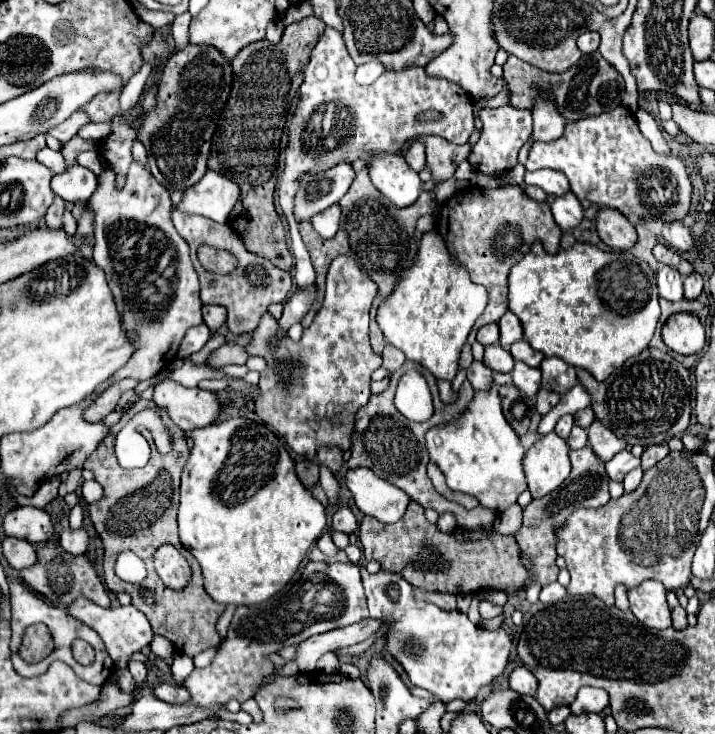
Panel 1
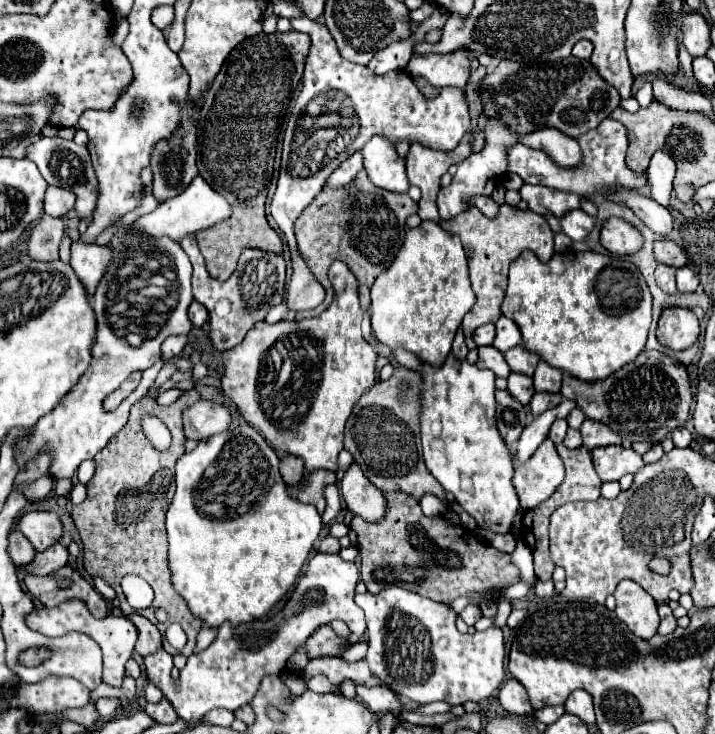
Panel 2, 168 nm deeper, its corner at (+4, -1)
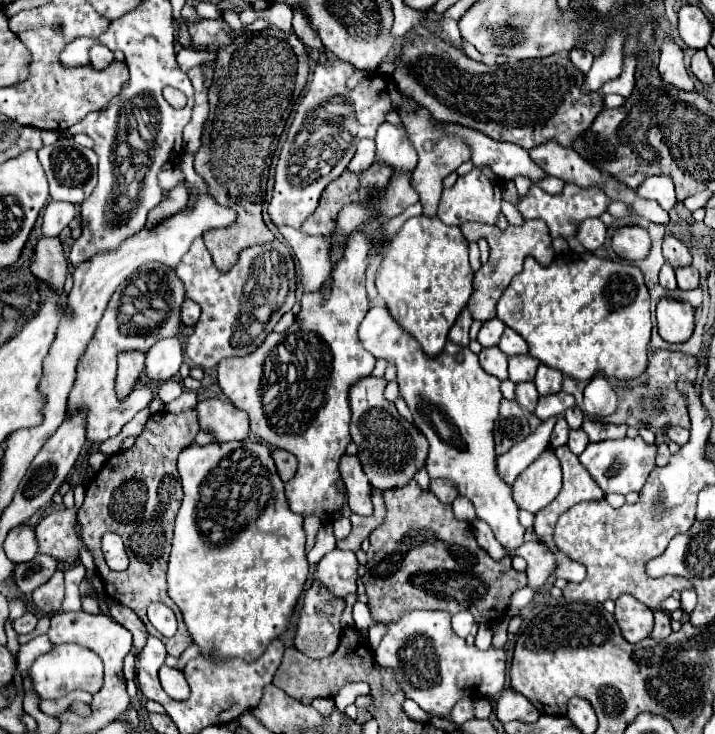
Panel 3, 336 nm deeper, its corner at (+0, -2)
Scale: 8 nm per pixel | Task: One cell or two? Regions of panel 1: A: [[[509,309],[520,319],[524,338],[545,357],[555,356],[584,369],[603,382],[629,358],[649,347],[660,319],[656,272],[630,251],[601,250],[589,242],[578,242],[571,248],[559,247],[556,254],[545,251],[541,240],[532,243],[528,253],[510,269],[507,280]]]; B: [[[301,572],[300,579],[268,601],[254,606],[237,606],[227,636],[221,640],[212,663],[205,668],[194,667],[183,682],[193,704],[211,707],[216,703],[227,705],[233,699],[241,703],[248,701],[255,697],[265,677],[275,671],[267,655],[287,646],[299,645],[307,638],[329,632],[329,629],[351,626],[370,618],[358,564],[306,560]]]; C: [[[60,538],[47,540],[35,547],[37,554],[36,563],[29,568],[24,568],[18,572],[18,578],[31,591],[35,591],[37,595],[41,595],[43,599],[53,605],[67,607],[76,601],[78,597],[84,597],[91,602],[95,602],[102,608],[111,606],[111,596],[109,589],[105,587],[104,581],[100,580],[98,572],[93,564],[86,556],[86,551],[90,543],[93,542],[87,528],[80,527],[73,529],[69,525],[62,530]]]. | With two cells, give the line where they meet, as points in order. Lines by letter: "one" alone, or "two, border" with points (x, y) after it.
A: one
B: one
C: two, border (57, 540), (65, 551), (70, 551), (73, 554), (85, 553)

